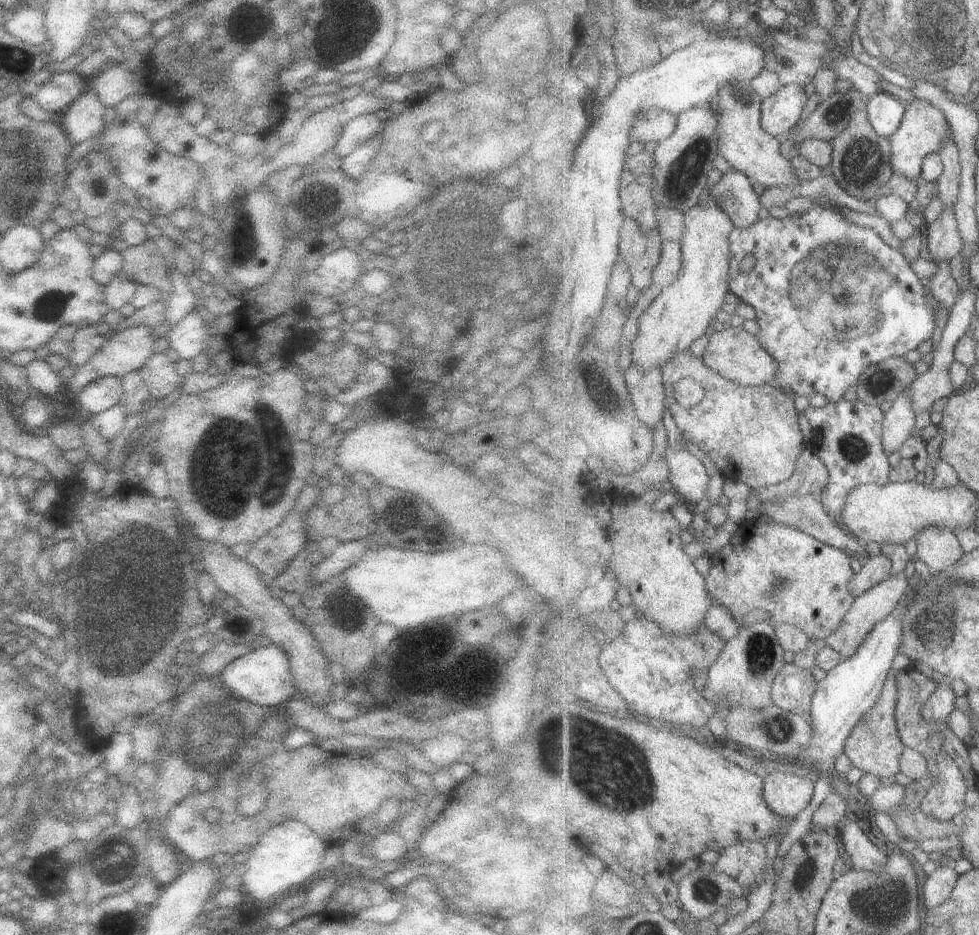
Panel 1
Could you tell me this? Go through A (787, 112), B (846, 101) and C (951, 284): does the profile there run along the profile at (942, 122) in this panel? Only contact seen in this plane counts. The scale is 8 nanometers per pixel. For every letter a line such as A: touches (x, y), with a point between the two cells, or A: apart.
A: apart
B: apart
C: apart

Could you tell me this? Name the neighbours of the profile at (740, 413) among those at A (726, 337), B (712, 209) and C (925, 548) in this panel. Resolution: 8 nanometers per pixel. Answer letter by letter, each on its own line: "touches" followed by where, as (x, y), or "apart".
A: touches (730, 378)
B: touches (673, 356)
C: apart

